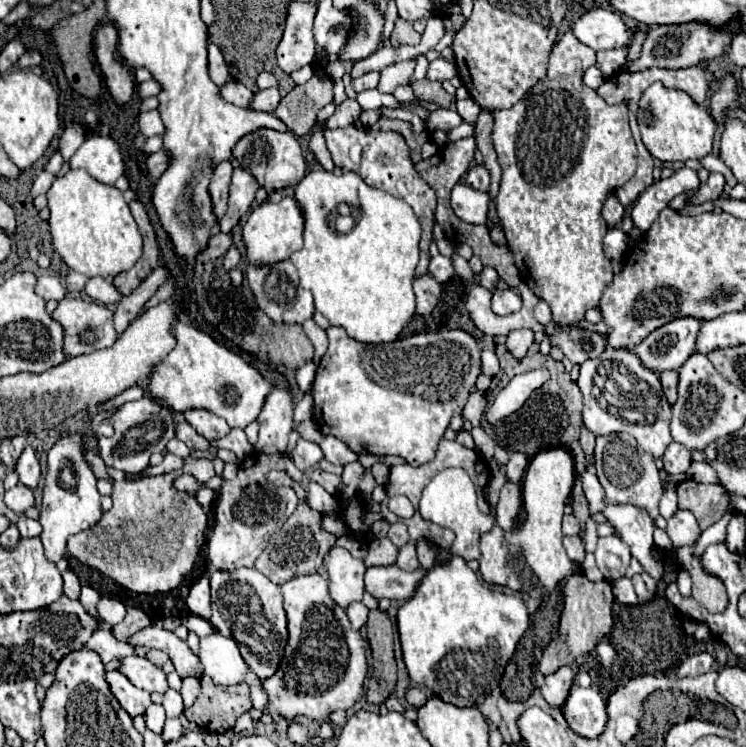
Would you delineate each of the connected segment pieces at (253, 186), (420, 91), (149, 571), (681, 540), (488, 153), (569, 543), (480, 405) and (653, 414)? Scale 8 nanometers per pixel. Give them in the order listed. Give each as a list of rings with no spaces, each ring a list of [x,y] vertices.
[[[234,168],[232,172],[232,184],[230,184],[230,202],[228,202],[228,212],[220,218],[218,226],[222,232],[230,232],[240,218],[248,212],[248,208],[254,202],[254,194],[260,188],[258,180],[242,170],[242,168]]]
[[[422,78],[422,80],[416,80],[416,82],[412,84],[412,88],[414,88],[416,98],[432,100],[432,102],[436,102],[440,108],[448,108],[448,106],[452,104],[452,100],[454,100],[454,96],[450,96],[450,94],[442,88],[440,82],[432,82],[432,80]]]
[[[186,458],[180,470],[142,478],[138,482],[112,482],[114,506],[84,532],[68,538],[68,552],[82,564],[100,570],[114,582],[138,594],[168,592],[176,588],[182,578],[192,570],[194,560],[204,544],[204,530],[208,516],[198,504],[196,496],[174,488],[174,480],[182,474],[194,476],[206,484],[214,476],[210,460]]]
[[[676,510],[672,518],[668,518],[666,532],[674,546],[686,546],[694,544],[700,538],[700,528],[696,524],[696,518],[688,510]]]
[[[484,108],[478,116],[478,122],[476,122],[476,142],[478,142],[478,148],[484,156],[486,168],[490,168],[490,176],[492,176],[492,184],[490,184],[490,190],[488,190],[490,198],[494,198],[494,192],[498,192],[498,180],[500,180],[500,168],[498,168],[496,152],[494,152],[494,146],[492,146],[492,126],[494,126],[492,110]]]
[[[564,536],[564,548],[572,562],[576,562],[576,564],[584,562],[584,544],[582,544],[580,536]]]
[[[474,390],[462,410],[462,416],[466,420],[472,422],[472,426],[480,426],[480,418],[484,414],[484,408],[486,408],[486,398],[484,398],[484,392],[480,390]]]
[[[606,348],[602,356],[586,360],[580,366],[578,388],[584,396],[584,424],[596,436],[610,432],[628,432],[638,444],[652,454],[662,458],[664,450],[672,444],[670,436],[670,404],[662,392],[658,376],[642,364],[642,360],[626,350]]]

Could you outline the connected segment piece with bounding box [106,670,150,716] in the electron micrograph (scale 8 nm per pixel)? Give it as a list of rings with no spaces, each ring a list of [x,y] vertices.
[[[106,672],[106,680],[110,684],[112,694],[118,698],[120,706],[130,714],[130,716],[138,716],[144,714],[144,710],[150,706],[150,694],[146,690],[136,688],[134,684],[130,684],[130,680],[118,672]]]

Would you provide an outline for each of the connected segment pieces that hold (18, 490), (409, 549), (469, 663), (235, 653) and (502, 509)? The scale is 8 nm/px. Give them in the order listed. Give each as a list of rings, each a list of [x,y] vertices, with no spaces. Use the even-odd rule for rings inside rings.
[[[18,484],[16,488],[12,488],[12,490],[6,492],[4,502],[6,502],[6,506],[10,510],[14,510],[16,514],[22,514],[26,508],[34,506],[34,496],[32,496],[30,488],[26,488],[24,484]]]
[[[408,542],[399,550],[396,564],[404,570],[414,571],[420,567],[415,545]]]
[[[438,548],[432,568],[426,570],[414,596],[396,616],[412,682],[426,684],[436,696],[454,706],[478,706],[488,690],[500,684],[502,672],[528,624],[528,610],[518,596],[482,586],[464,558],[444,548]]]
[[[220,632],[200,638],[200,662],[204,666],[204,674],[214,683],[234,685],[245,682],[252,690],[252,704],[258,710],[266,710],[268,694],[259,678],[244,662],[237,642],[232,637],[222,636]],[[224,644],[224,646],[222,646]]]
[[[506,480],[502,492],[500,492],[500,502],[496,508],[496,522],[502,530],[510,530],[514,526],[514,518],[520,510],[522,496],[520,496],[520,486],[512,480]]]

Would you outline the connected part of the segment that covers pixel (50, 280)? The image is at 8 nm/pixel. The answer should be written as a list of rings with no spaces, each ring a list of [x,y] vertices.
[[[40,274],[36,282],[36,294],[44,300],[62,300],[66,294],[66,288],[62,288],[60,280],[50,274]]]

